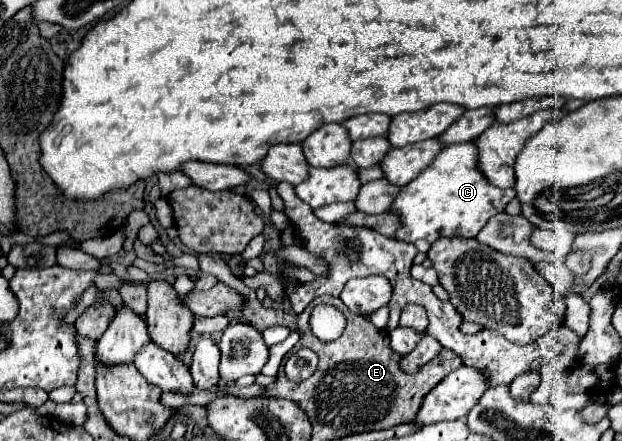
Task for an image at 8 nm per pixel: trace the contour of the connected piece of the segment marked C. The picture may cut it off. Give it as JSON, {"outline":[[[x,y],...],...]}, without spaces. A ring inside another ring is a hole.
{"outline":[[[473,141],[449,145],[441,151],[441,155],[435,157],[435,161],[427,169],[423,169],[419,173],[419,177],[415,177],[409,185],[405,185],[401,189],[401,193],[395,197],[395,201],[391,205],[391,211],[397,213],[403,221],[403,227],[395,233],[397,239],[409,241],[409,243],[415,243],[417,239],[427,239],[429,243],[433,243],[435,239],[439,239],[443,235],[445,237],[455,237],[455,235],[475,237],[495,213],[505,209],[505,205],[515,197],[515,189],[499,189],[499,187],[491,185],[479,167],[477,153],[479,151]]]}

